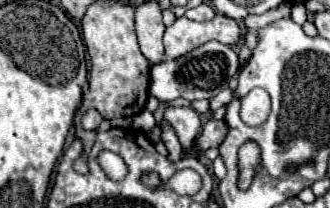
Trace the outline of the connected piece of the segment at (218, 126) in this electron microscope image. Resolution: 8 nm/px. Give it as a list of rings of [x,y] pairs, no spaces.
[[[210,119],[210,121],[204,125],[204,129],[202,129],[200,137],[198,137],[198,147],[200,147],[202,151],[206,151],[206,149],[210,149],[210,147],[220,147],[222,141],[226,139],[226,135],[228,135],[228,123],[226,123],[224,119],[222,119],[222,121]]]

